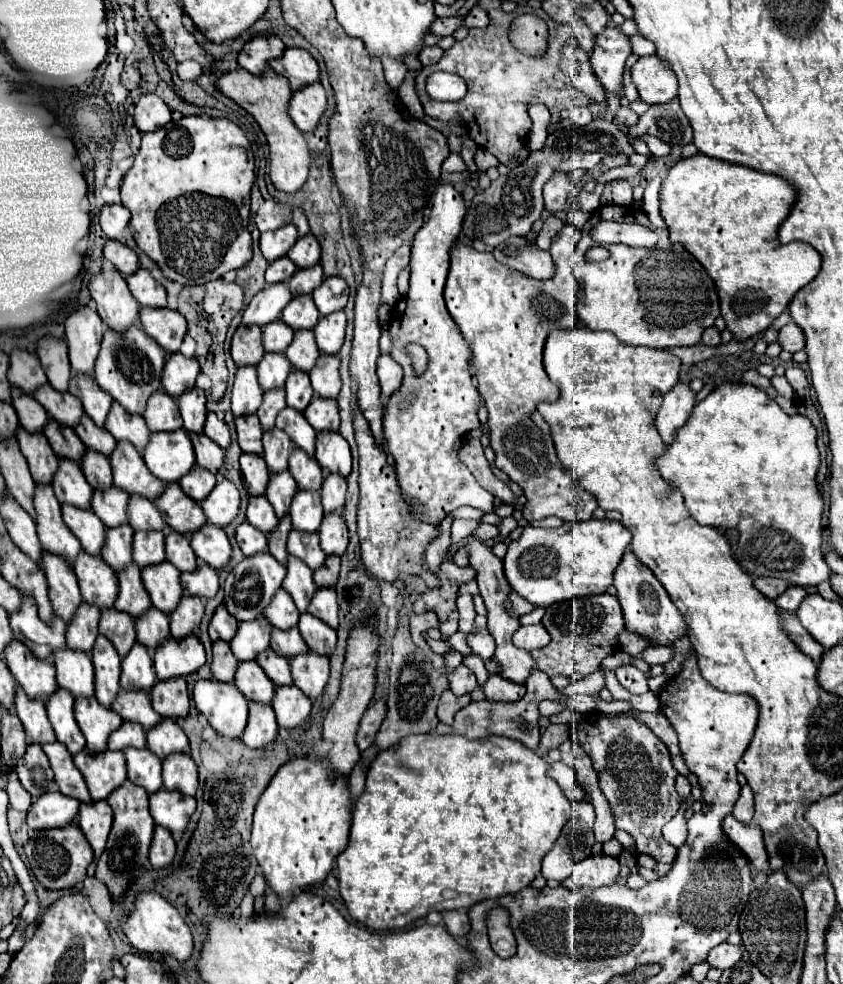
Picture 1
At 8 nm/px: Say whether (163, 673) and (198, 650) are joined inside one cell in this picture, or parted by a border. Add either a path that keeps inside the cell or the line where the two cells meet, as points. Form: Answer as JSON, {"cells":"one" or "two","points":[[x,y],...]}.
{"cells":"one","points":[[185,668]]}

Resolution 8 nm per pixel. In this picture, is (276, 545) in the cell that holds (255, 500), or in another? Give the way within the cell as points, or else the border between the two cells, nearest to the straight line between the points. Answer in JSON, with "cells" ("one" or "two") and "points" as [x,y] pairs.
{"cells":"two","points":[[267,534],[279,525],[279,518]]}

